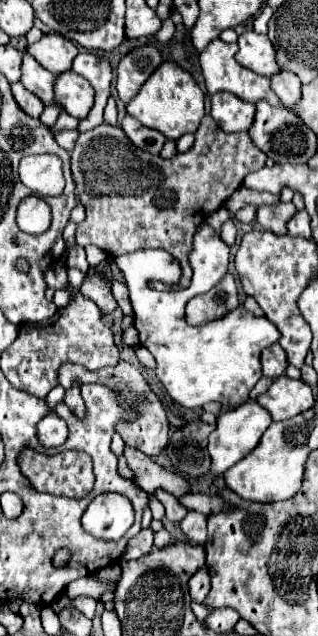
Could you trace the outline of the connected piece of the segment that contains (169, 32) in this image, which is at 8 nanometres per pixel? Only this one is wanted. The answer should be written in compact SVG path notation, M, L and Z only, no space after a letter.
M169 16L165 21L163 21L163 25L155 35L155 40L160 43L168 42L175 32L175 25L171 20L171 16Z

